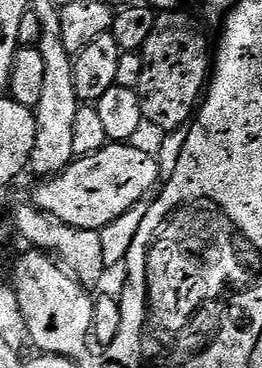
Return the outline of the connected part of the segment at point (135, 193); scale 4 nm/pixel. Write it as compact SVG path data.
M110 143L92 157L74 160L64 172L47 183L40 183L34 198L35 206L42 212L52 213L70 228L104 229L136 203L145 200L147 193L161 184L157 158L134 146L132 143Z

